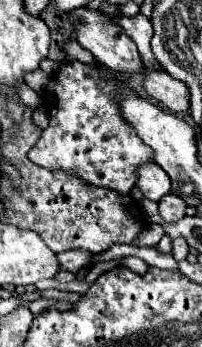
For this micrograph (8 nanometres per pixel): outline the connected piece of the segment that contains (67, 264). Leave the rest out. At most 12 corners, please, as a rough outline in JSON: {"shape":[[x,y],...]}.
{"shape":[[62,251],[56,255],[60,267],[70,273],[90,261],[86,251]]}

